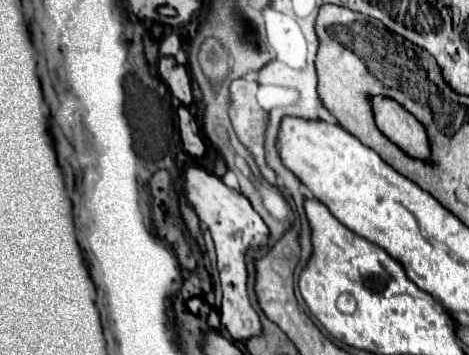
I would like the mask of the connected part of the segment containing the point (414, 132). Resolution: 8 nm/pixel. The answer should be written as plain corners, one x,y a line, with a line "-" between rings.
375,97
373,113
381,133
385,133
395,145
405,149
405,153
409,153
411,157
425,157
425,153
429,153
425,129
421,129
421,125
417,125
417,119
411,113
405,113
401,105
389,101
387,97

